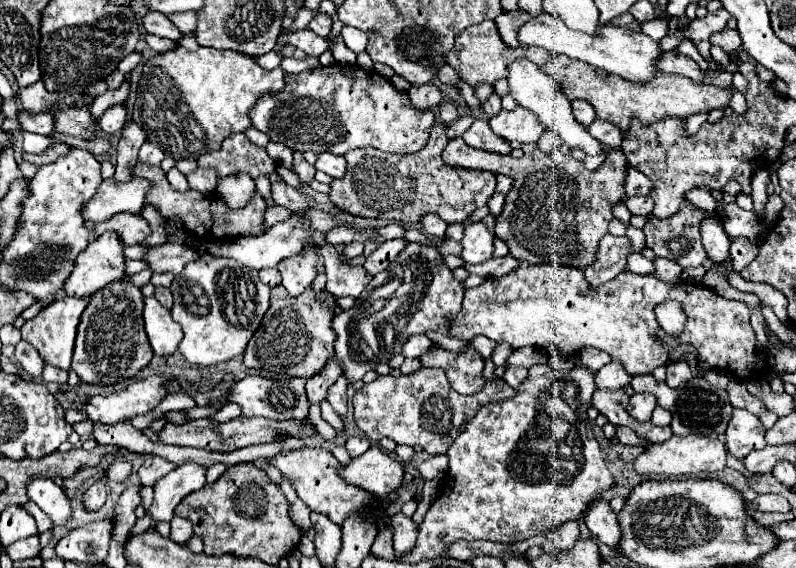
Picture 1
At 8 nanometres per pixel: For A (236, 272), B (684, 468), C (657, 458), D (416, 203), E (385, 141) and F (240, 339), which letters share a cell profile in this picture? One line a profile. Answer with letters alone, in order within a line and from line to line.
A F
B C
D
E

